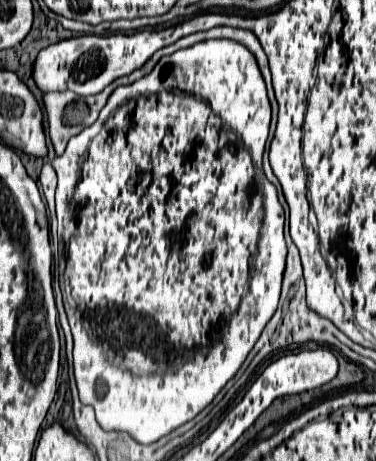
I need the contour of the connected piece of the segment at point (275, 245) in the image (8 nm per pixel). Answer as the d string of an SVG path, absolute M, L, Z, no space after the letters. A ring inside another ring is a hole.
M208 39L208 41L196 43L196 45L188 47L188 49L180 49L180 51L176 51L172 55L162 57L148 75L144 75L142 79L134 81L132 85L124 85L124 87L116 88L114 93L108 98L106 105L101 110L94 125L88 127L88 129L84 129L80 135L72 137L68 141L68 147L66 147L64 155L57 156L52 160L51 165L58 176L55 193L55 209L58 221L60 220L59 223L62 223L61 221L64 221L66 215L68 215L66 213L66 205L68 205L66 201L72 199L70 211L74 211L74 225L68 231L68 235L64 237L66 258L63 256L60 261L60 271L61 273L64 272L62 295L64 295L65 310L68 315L74 343L74 377L76 385L78 385L80 401L84 405L94 407L96 421L100 423L100 427L104 427L104 431L128 433L138 443L150 445L150 443L156 443L158 439L170 435L174 429L178 429L180 425L188 423L190 419L194 419L200 411L204 411L212 403L212 399L222 391L222 387L238 373L238 369L246 361L248 353L252 351L254 343L262 335L266 323L274 315L274 311L278 307L278 299L280 299L280 283L284 279L284 267L286 267L286 253L288 251L286 251L286 241L284 241L284 213L268 213L272 209L280 209L278 191L276 191L276 187L270 181L265 180L259 182L258 172L256 180L256 167L258 167L258 171L262 171L264 147L266 147L266 139L268 139L268 131L270 131L270 117L272 117L272 109L270 109L268 93L266 93L266 83L264 83L264 77L260 75L256 57L244 45L240 45L236 41L230 41L230 39ZM250 269L252 269L250 289L244 295L244 291L248 287ZM146 319L152 319L152 323L156 323L156 327L160 327L160 335L168 335L168 343L172 343L172 347L180 347L180 351L184 351L184 355L192 355L192 351L196 355L196 353L204 353L208 349L204 353L204 359L194 359L192 357L184 365L174 365L174 367L166 365L166 371L162 371L162 365L146 365L146 359L148 359L146 357L146 323L144 323ZM226 321L228 321L228 325L226 325L224 333L214 343L216 329L222 323L226 323Z

